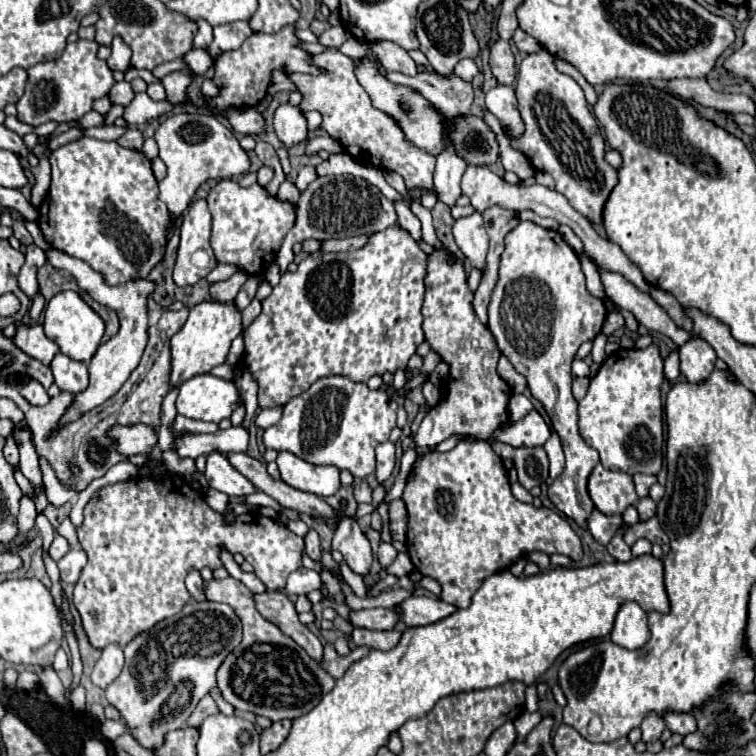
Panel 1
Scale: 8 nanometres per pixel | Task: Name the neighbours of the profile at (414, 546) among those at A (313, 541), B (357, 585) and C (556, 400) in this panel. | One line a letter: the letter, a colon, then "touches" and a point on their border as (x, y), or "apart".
A: apart
B: apart
C: touches (557, 511)

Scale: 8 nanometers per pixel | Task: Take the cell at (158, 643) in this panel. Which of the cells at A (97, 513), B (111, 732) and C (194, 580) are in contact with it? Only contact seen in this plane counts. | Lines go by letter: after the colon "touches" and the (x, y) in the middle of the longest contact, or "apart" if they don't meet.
A: touches (155, 624)
B: touches (126, 723)
C: touches (198, 601)

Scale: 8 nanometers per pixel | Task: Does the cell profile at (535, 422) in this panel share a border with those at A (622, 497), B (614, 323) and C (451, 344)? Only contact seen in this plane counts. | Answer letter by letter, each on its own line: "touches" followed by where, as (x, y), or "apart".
A: apart
B: apart
C: touches (497, 428)

